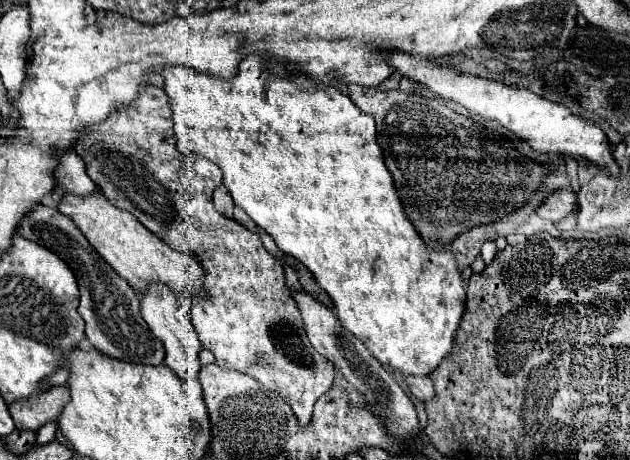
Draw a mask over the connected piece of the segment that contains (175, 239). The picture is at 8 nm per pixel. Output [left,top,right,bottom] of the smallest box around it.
[74,84,334,426]

